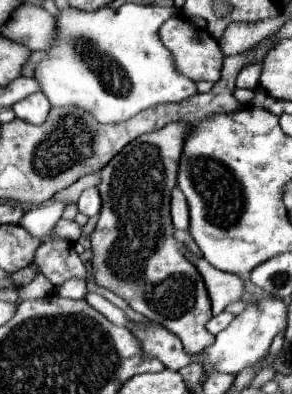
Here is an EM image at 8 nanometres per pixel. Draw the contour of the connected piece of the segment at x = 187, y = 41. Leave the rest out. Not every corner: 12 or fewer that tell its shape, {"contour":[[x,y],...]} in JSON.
{"contour":[[175,16],[159,38],[177,72],[219,82],[225,56],[217,40]]}

